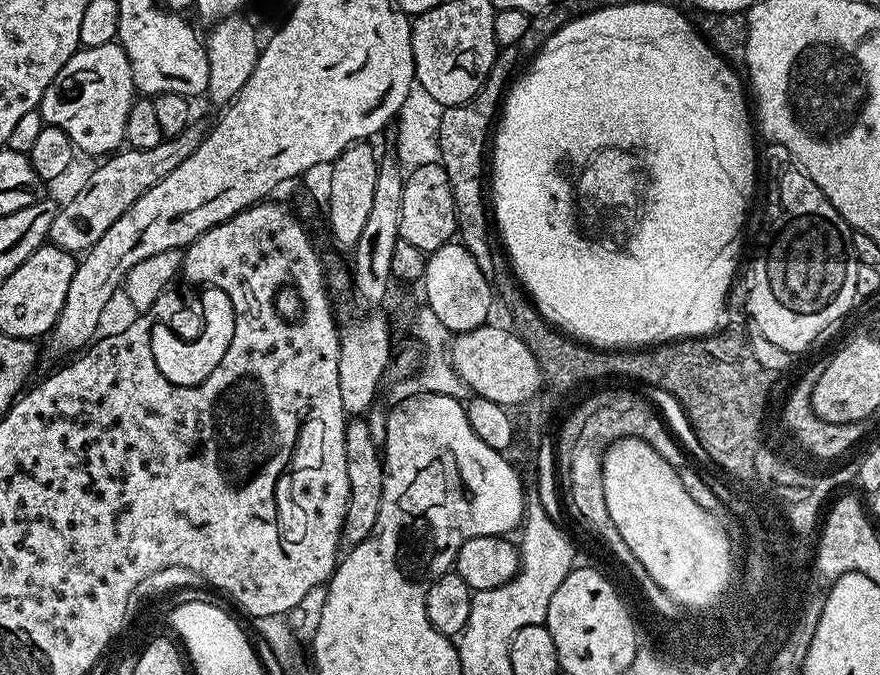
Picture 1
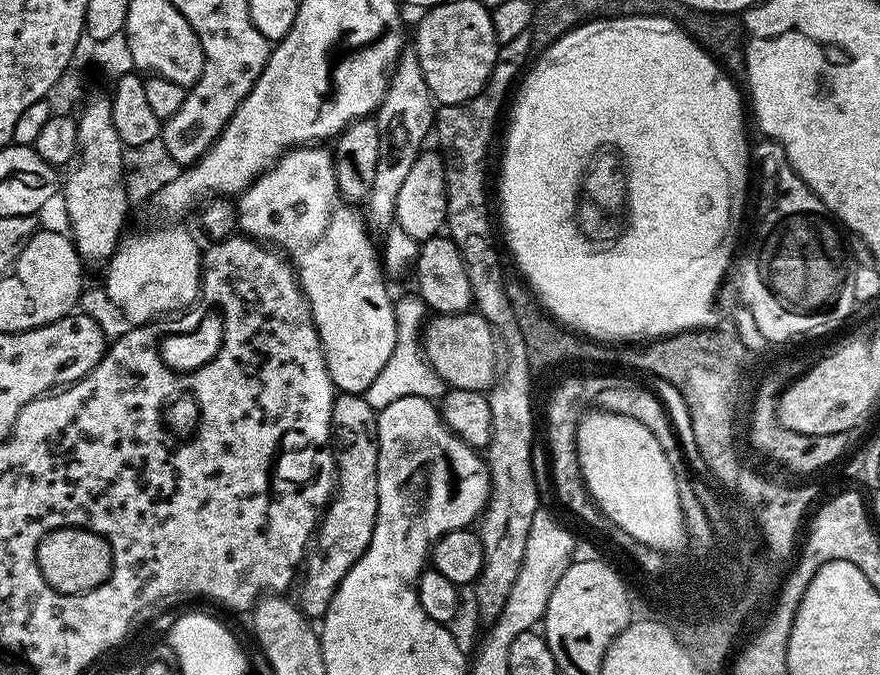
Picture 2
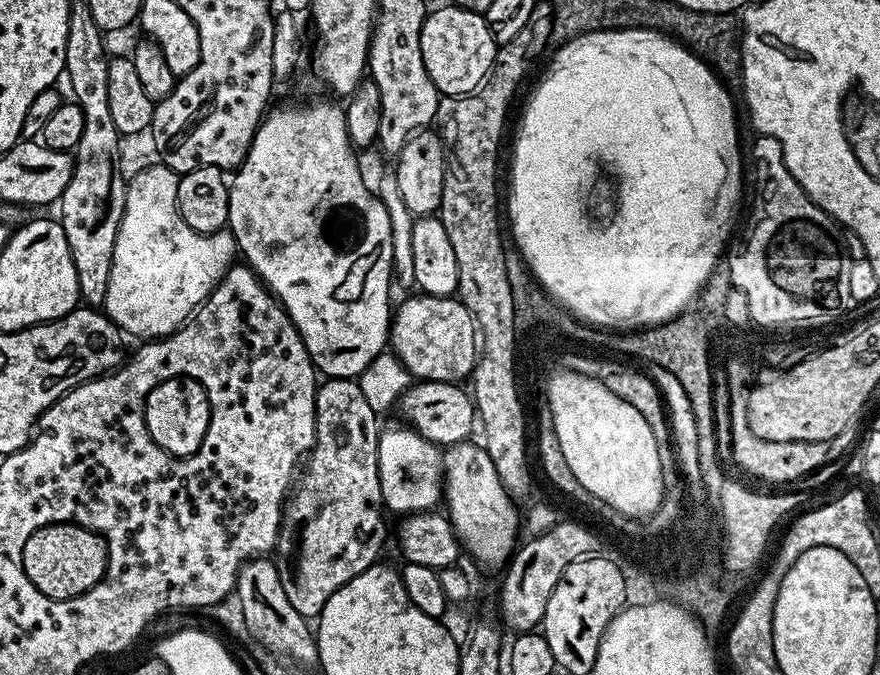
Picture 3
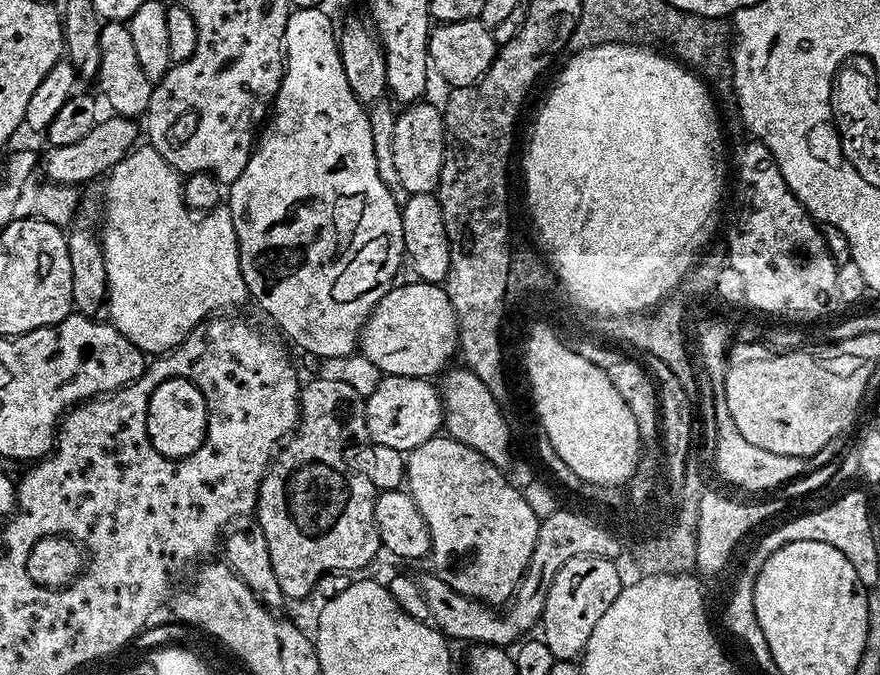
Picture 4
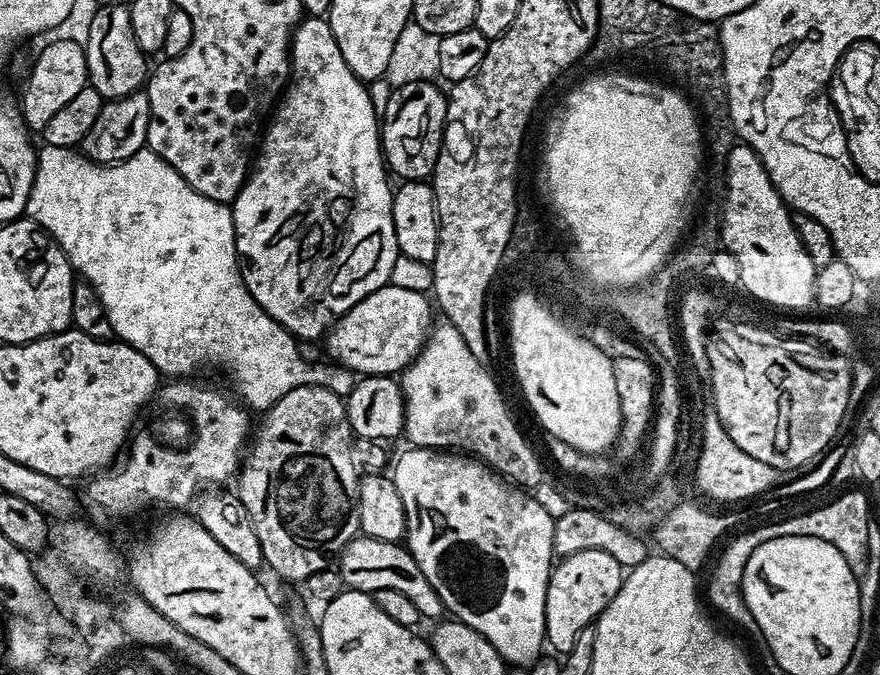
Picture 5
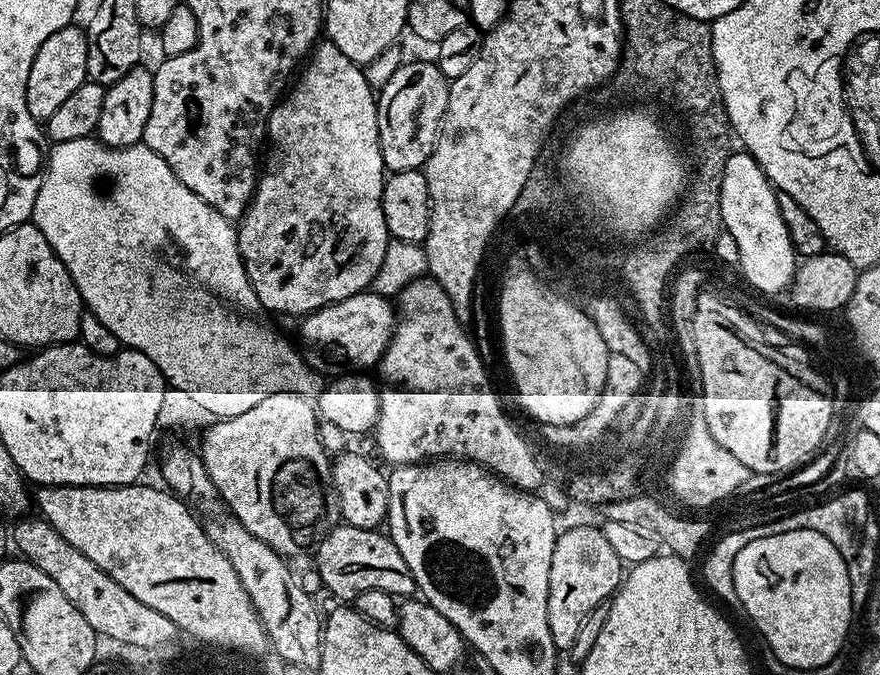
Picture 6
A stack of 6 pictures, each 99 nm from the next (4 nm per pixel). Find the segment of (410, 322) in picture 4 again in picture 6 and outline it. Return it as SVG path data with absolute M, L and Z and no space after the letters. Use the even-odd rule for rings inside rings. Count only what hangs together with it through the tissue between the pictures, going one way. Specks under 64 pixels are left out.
M365 290L303 317L299 321L298 351L321 374L360 374L379 365L392 340L397 319L397 309L389 297Z

